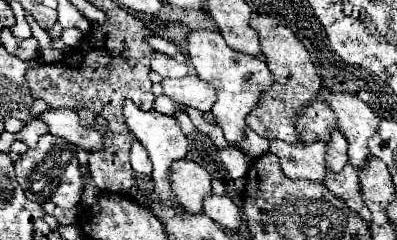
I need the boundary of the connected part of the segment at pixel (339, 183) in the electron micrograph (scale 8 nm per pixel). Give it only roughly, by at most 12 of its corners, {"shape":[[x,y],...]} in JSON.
{"shape":[[352,165],[330,173],[324,185],[368,223],[370,209],[362,197],[360,177]]}

